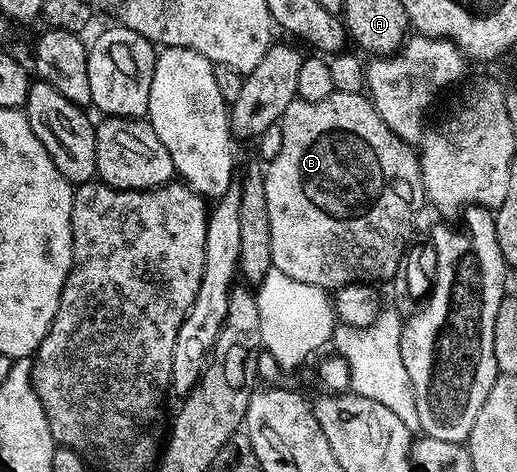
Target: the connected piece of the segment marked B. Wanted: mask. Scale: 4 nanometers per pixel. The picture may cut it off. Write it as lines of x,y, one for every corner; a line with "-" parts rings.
334,91
316,102
295,98
288,110
284,110
280,123
283,130
280,152
264,168
264,194
268,198
268,226
272,230
273,267
288,274
288,278
296,278
296,282
308,282
327,290
337,290
345,284
375,282
374,280
390,282
396,274
398,264
404,260
404,249
407,247
406,231
426,200
426,192
422,188
422,171
415,149
386,125
384,118
380,118
376,106
370,101
369,95
362,92

